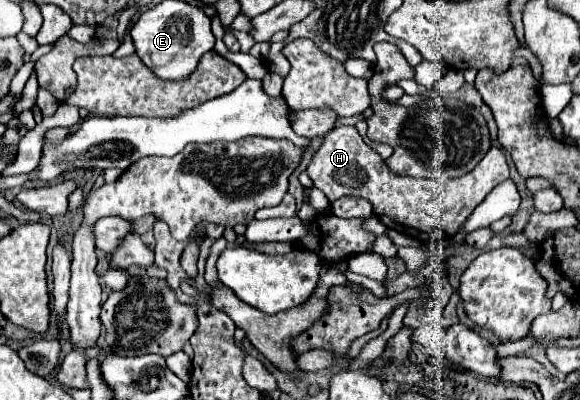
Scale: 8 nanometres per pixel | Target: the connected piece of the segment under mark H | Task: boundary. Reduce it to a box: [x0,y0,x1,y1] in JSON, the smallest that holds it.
[307,127,509,245]

